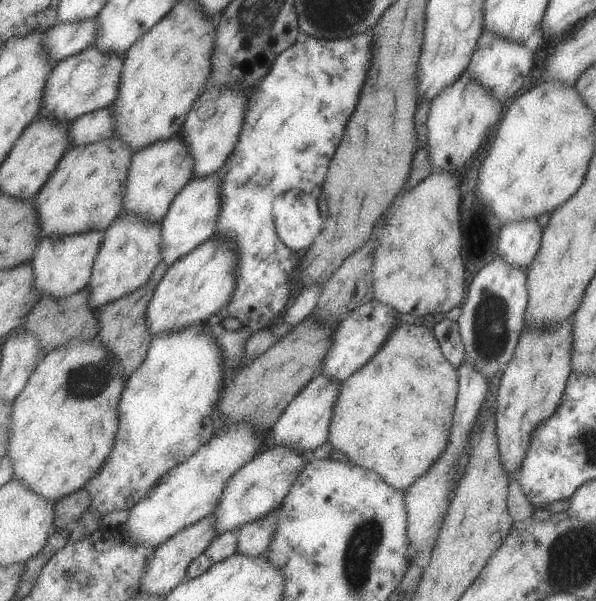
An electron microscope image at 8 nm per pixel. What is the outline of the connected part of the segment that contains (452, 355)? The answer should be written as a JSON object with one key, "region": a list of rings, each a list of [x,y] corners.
{"region":[[[445,317],[433,326],[432,332],[438,342],[438,346],[440,346],[441,354],[458,372],[458,368],[465,360],[464,344],[462,344],[458,324],[454,320]]]}

